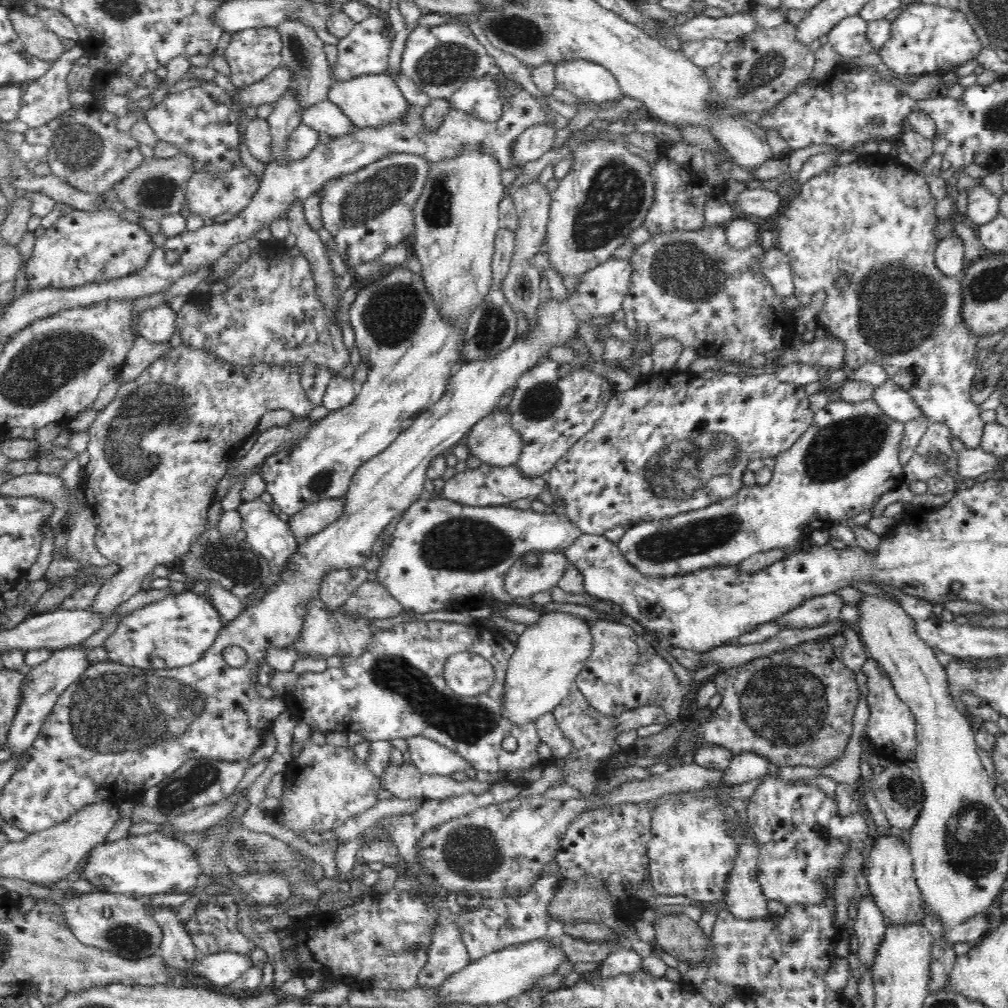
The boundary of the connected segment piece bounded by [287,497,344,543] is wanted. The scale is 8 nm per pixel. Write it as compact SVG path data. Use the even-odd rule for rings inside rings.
M344 498L320 500L305 506L287 521L296 543L306 542L310 536L322 532L324 527L341 513Z

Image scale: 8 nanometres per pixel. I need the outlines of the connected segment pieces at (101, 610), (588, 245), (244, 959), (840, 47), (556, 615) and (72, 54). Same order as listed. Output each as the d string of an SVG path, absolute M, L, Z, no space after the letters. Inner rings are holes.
M185 344L176 347L170 347L163 355L160 355L154 362L150 363L138 378L132 382L125 382L118 388L118 394L104 410L100 410L94 418L94 422L88 426L90 442L88 442L88 464L86 464L86 476L81 480L81 490L88 500L88 504L94 509L99 518L97 534L95 535L95 546L98 552L106 557L110 563L120 566L120 570L101 586L90 605L89 611L94 614L112 614L115 610L131 596L134 596L141 590L142 582L145 576L150 574L158 565L168 566L170 562L178 560L184 554L191 550L192 544L200 540L202 534L207 532L208 528L208 512L210 506L214 503L214 494L216 494L216 486L223 480L227 474L228 466L231 461L236 458L236 453L242 448L243 443L253 435L258 427L260 420L266 412L272 410L288 410L295 415L295 418L304 417L314 410L314 405L308 401L300 376L302 376L303 366L300 363L258 363L254 366L235 365L234 363L224 362L220 358L216 358L206 351L191 348Z
M597 139L578 144L573 152L573 166L551 192L549 223L545 236L550 264L560 278L581 278L595 266L613 258L613 252L627 242L631 232L641 226L647 210L654 204L653 182L644 159L629 151L622 143Z
M220 952L201 956L191 976L204 978L214 986L227 986L253 966L248 955Z
M859 14L837 22L828 32L828 44L843 58L860 57L872 51L866 38L867 22Z
M549 612L542 615L536 624L528 627L518 638L515 651L507 662L506 678L502 691L501 717L514 726L524 726L536 722L546 712L552 712L568 698L570 689L575 686L583 664L591 651L591 636L587 621L580 616L565 612Z
M77 44L71 50L65 51L57 62L52 63L50 70L44 76L30 82L25 88L21 98L18 119L25 122L28 129L35 129L48 124L48 122L58 118L72 106L69 99L70 92L66 84L66 75L72 70L74 62L86 54L85 50Z

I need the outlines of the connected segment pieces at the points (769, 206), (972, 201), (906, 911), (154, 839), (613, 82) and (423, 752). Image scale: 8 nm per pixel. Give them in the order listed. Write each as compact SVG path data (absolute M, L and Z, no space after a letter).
M766 188L745 189L736 197L738 212L760 218L770 218L784 206L782 196L776 190Z
M981 184L968 190L967 215L977 225L988 224L1000 214L1000 202L992 192Z
M892 829L888 834L877 833L872 850L870 850L869 858L870 860L867 863L870 872L867 875L868 885L870 886L869 894L874 899L876 909L882 913L882 919L886 928L906 928L913 925L923 925L927 916L926 912L924 912L927 903L913 876L912 855L909 852L908 845L900 837L899 832Z
M152 832L98 843L88 853L88 862L80 872L80 879L90 882L99 891L139 898L151 894L186 893L197 886L200 874L196 854L184 841Z
M571 61L556 67L555 86L592 104L614 102L623 93L614 74L589 61Z
M414 736L414 738L408 738L406 741L408 742L411 759L422 773L426 771L431 775L463 776L466 770L473 767L459 754L429 738Z

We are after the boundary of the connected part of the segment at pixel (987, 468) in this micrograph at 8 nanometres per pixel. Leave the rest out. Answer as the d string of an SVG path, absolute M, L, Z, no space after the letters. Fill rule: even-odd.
M981 447L964 448L957 453L958 469L954 474L956 481L965 479L978 480L982 476L991 475L994 467L1003 459L996 459L993 454L984 452Z

